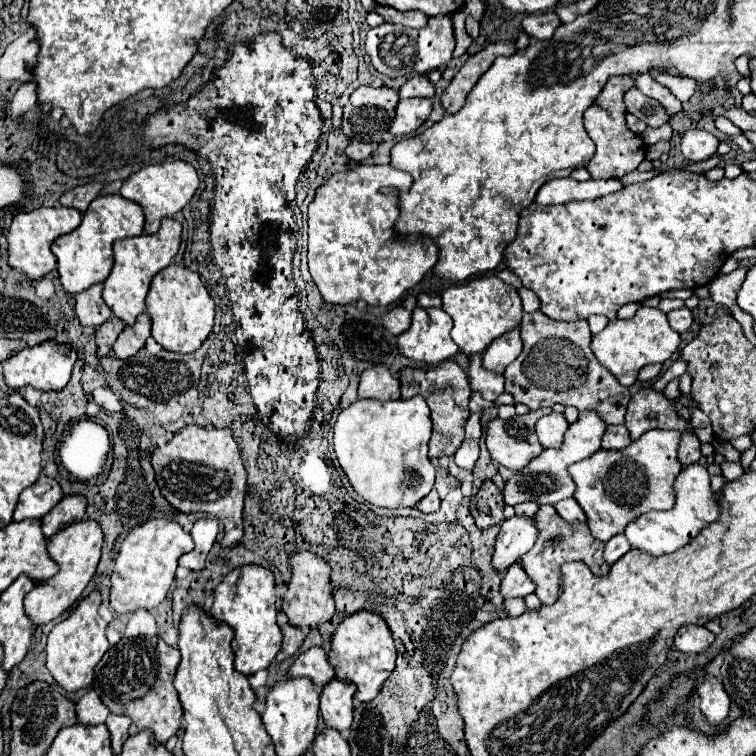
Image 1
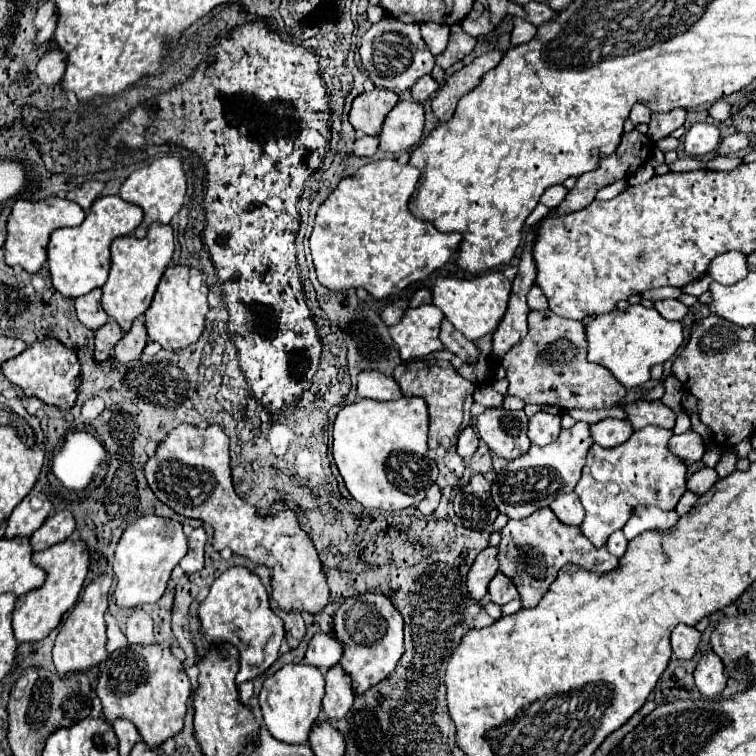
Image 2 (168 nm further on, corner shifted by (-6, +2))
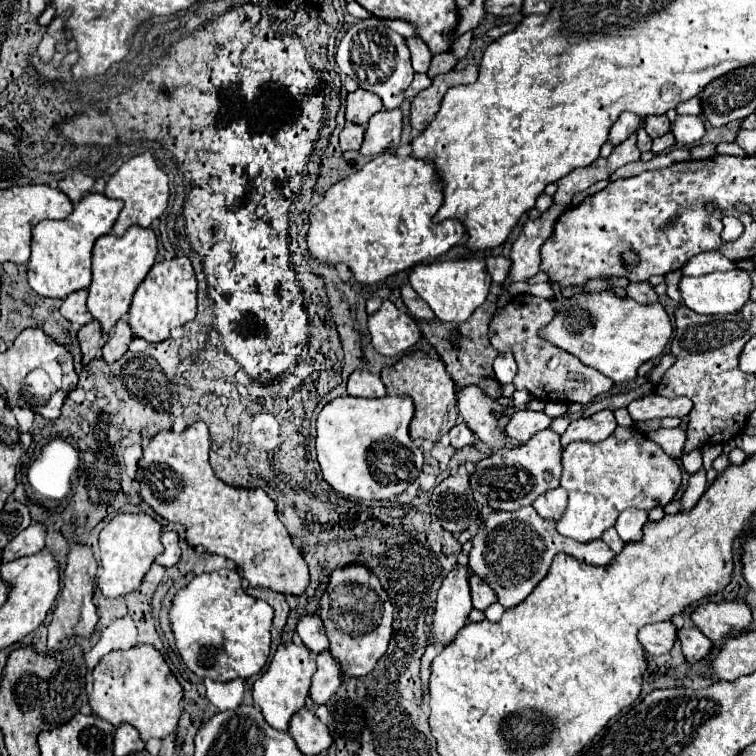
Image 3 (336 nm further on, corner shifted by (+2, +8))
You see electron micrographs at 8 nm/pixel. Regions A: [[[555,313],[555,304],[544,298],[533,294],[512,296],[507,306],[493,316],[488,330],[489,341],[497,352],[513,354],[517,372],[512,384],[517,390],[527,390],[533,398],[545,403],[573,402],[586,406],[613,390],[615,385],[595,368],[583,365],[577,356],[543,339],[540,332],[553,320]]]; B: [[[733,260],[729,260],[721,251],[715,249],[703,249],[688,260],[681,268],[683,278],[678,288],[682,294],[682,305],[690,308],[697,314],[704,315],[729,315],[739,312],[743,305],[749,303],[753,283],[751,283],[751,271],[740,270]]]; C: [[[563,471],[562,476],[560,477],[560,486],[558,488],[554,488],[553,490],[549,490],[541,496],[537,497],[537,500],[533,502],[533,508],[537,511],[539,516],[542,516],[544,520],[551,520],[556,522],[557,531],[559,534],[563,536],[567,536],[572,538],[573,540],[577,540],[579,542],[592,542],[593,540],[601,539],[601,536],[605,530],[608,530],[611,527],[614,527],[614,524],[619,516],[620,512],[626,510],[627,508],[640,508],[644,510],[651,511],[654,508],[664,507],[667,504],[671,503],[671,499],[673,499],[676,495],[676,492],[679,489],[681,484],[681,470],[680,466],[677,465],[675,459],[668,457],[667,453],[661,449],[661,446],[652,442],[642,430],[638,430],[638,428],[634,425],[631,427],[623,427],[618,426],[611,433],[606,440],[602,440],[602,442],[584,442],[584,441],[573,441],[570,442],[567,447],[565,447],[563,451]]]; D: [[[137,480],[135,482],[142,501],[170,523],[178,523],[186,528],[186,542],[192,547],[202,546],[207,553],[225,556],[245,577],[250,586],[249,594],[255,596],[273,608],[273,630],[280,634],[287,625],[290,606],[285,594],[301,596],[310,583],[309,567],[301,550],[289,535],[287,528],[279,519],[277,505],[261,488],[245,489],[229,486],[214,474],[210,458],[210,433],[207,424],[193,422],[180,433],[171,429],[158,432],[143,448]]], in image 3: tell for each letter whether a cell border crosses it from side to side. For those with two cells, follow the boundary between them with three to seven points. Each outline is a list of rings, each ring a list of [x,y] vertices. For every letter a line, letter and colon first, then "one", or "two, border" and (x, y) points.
A: one
B: two, border (736, 268), (726, 271), (712, 271), (696, 276), (684, 276)
C: two, border (560, 486), (567, 492), (567, 503), (557, 523)
D: two, border (253, 588), (267, 587), (279, 591), (283, 595)

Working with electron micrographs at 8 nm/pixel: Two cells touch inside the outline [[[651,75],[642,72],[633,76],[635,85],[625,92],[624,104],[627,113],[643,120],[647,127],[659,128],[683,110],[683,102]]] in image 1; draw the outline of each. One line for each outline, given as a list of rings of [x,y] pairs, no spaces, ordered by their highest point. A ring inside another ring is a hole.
[[[649,72],[634,75],[635,86],[637,86],[643,94],[649,96],[649,98],[659,101],[670,115],[681,112],[683,110],[683,102],[681,102],[667,86],[657,82],[651,75],[652,73]]]
[[[635,85],[625,92],[624,104],[627,113],[634,114],[650,128],[659,128],[667,124],[672,117],[659,101],[649,98]]]

